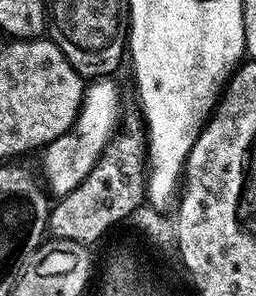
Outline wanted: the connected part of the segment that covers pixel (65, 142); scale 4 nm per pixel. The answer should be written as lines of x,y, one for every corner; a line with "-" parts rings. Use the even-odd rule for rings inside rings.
111,78
89,82
84,92
84,104
80,107
80,116
76,118
75,125
66,134
59,135
43,148
44,175
42,171
42,179
53,196
62,197
70,193
87,177
117,130
122,119
120,91
112,82

